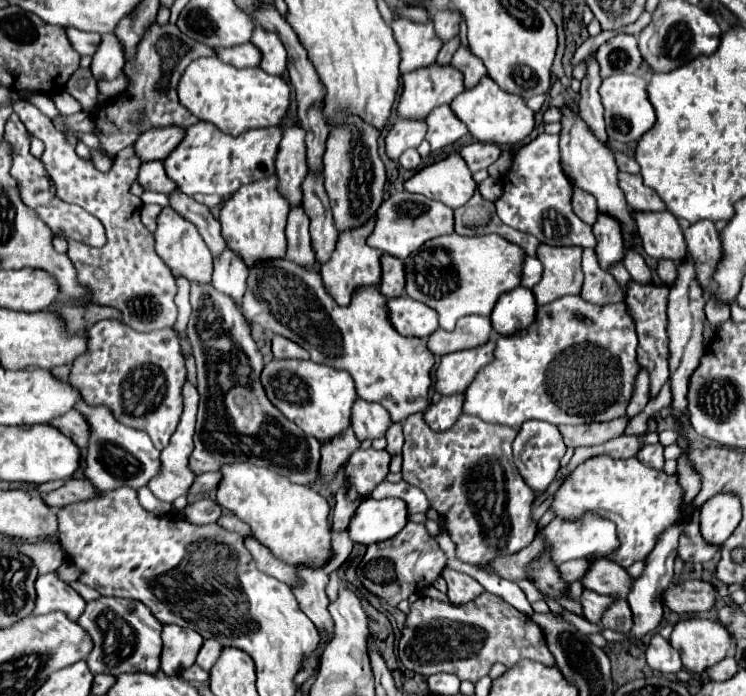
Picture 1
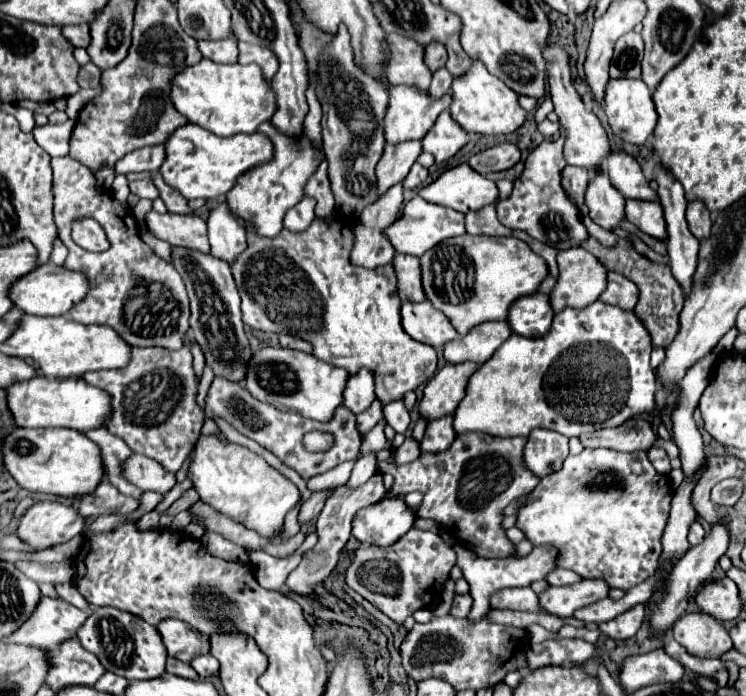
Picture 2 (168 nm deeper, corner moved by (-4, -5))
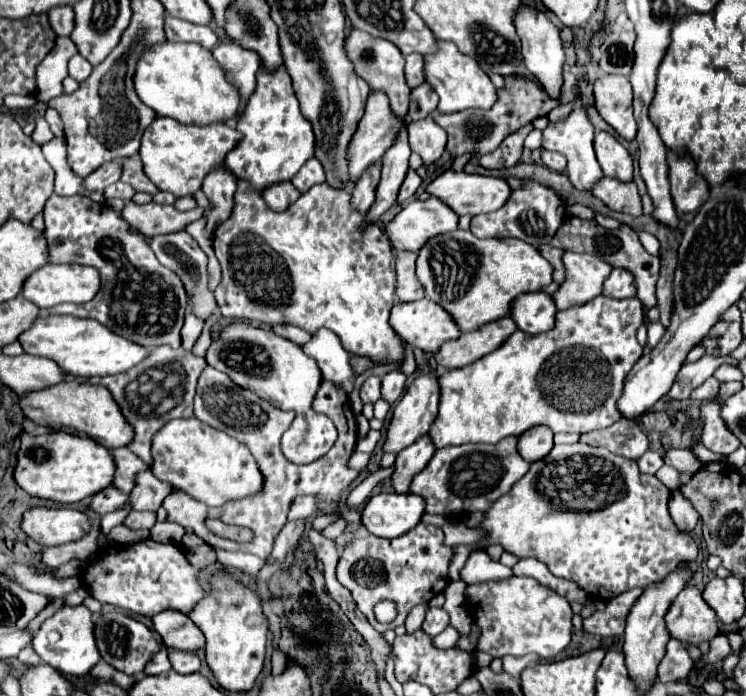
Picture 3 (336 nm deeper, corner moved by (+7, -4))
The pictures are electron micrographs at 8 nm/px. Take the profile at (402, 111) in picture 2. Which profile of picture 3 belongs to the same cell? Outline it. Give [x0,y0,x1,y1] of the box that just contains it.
[348,92,400,184]

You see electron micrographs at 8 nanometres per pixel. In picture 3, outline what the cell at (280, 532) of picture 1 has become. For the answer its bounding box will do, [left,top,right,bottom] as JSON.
[150,416,262,506]

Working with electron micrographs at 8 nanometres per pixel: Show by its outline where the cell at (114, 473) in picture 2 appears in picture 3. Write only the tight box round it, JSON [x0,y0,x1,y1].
[112,448,148,494]

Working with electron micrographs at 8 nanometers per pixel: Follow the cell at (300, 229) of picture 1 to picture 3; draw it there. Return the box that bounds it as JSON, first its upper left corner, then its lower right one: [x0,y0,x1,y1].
[260,182,300,212]

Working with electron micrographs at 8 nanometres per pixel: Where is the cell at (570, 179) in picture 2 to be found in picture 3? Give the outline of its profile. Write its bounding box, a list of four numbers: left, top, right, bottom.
[542,148,566,172]

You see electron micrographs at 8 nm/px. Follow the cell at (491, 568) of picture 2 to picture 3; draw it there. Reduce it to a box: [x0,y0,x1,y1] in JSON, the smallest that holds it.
[432,628,460,648]

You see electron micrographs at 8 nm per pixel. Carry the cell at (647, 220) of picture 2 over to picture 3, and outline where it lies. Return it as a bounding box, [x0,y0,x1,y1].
[592,176,642,216]

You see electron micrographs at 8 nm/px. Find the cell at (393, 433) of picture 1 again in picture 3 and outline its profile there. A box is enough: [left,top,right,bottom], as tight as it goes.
[382,370,408,404]

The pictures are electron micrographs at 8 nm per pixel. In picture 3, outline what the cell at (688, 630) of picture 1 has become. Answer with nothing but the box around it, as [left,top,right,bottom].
[664,584,718,644]

